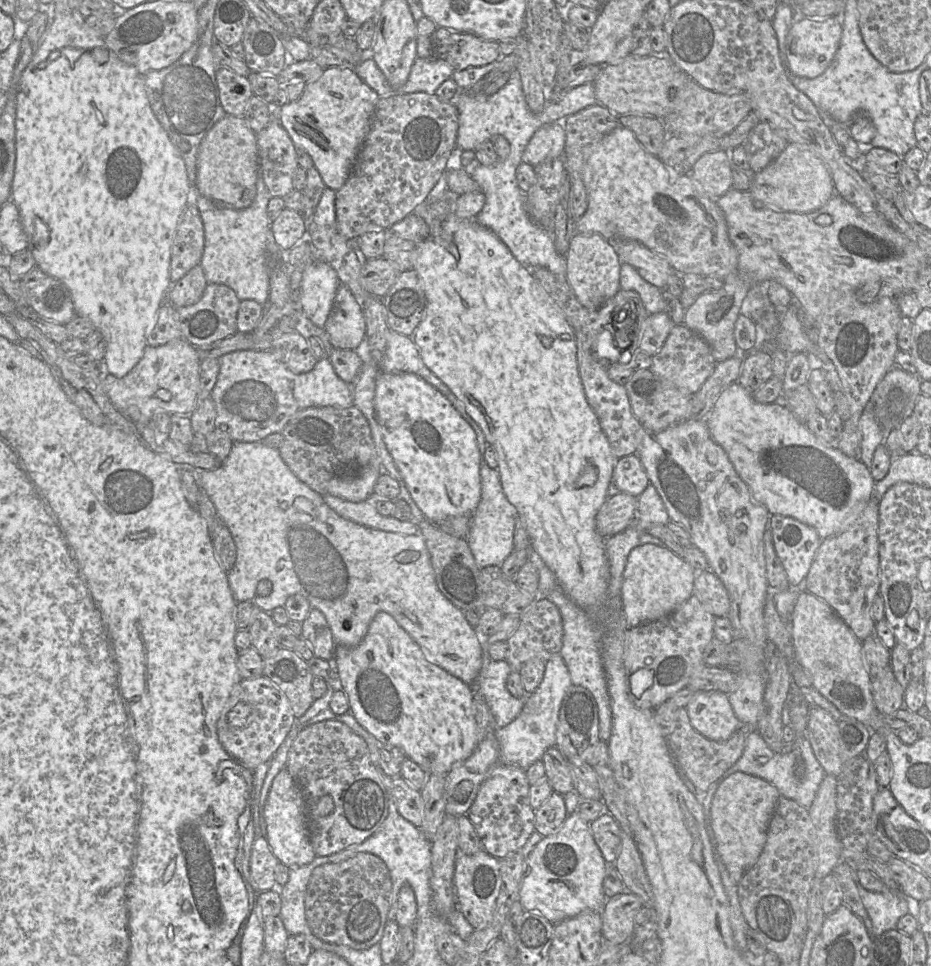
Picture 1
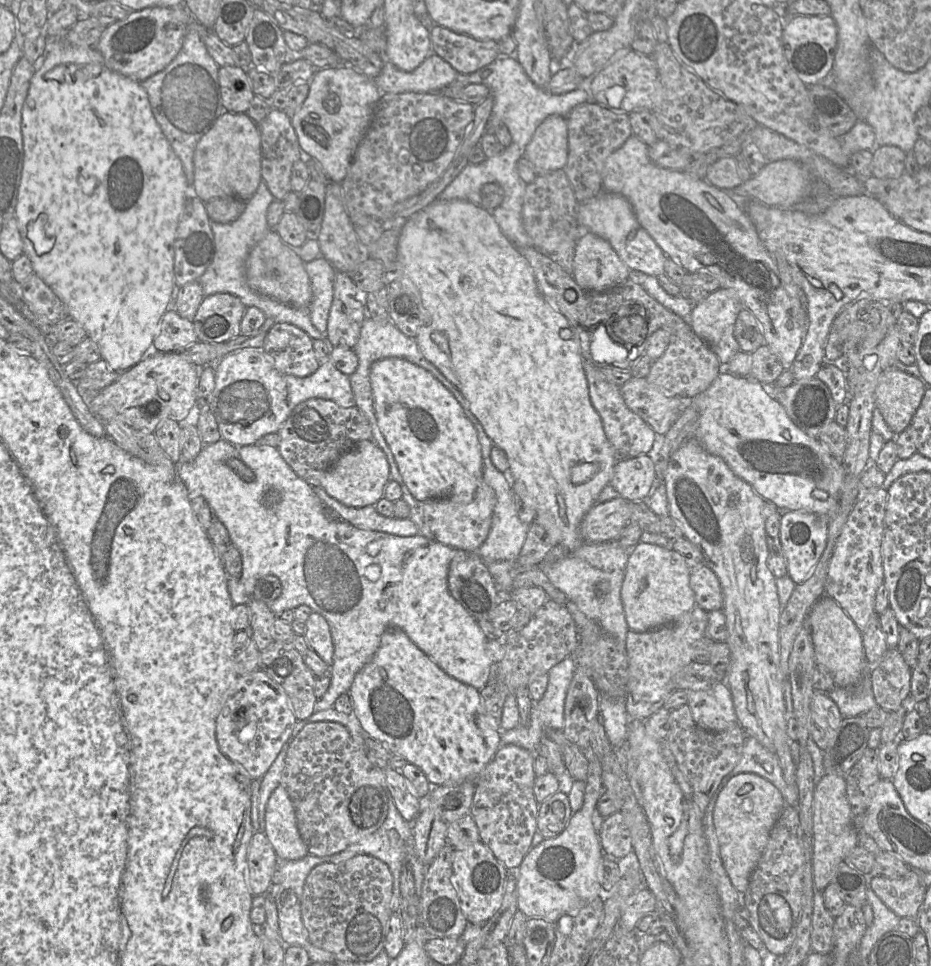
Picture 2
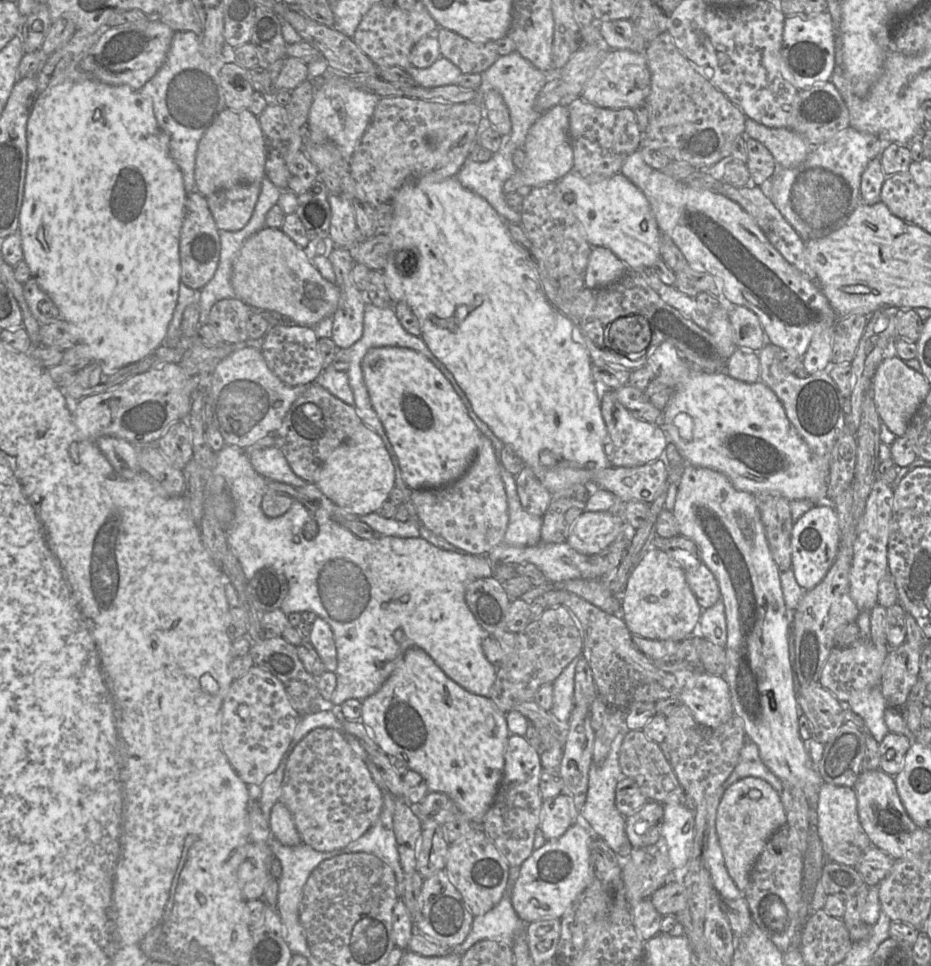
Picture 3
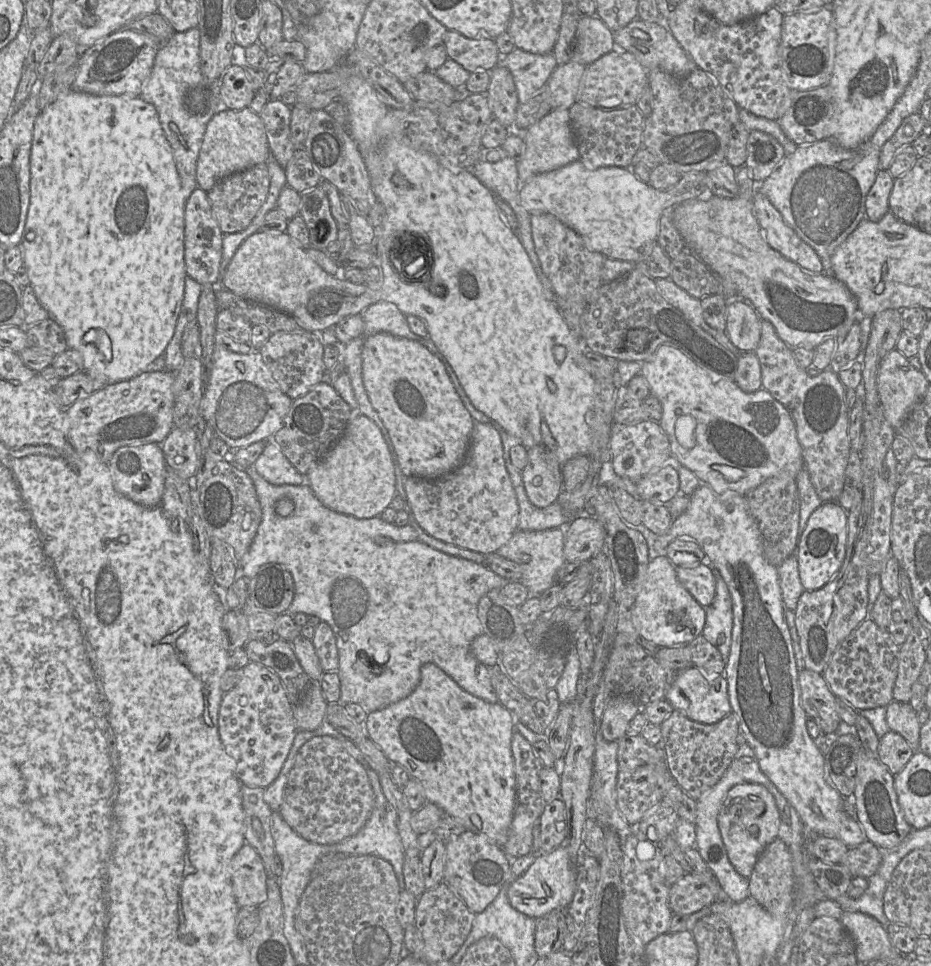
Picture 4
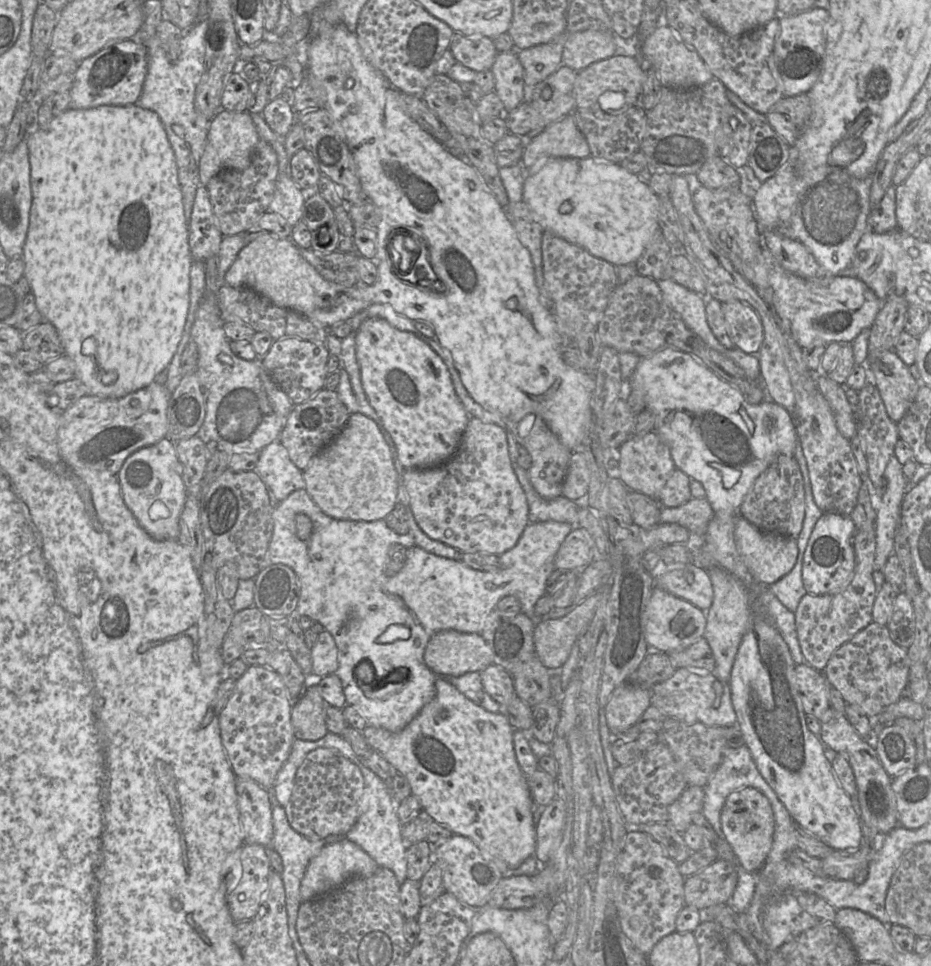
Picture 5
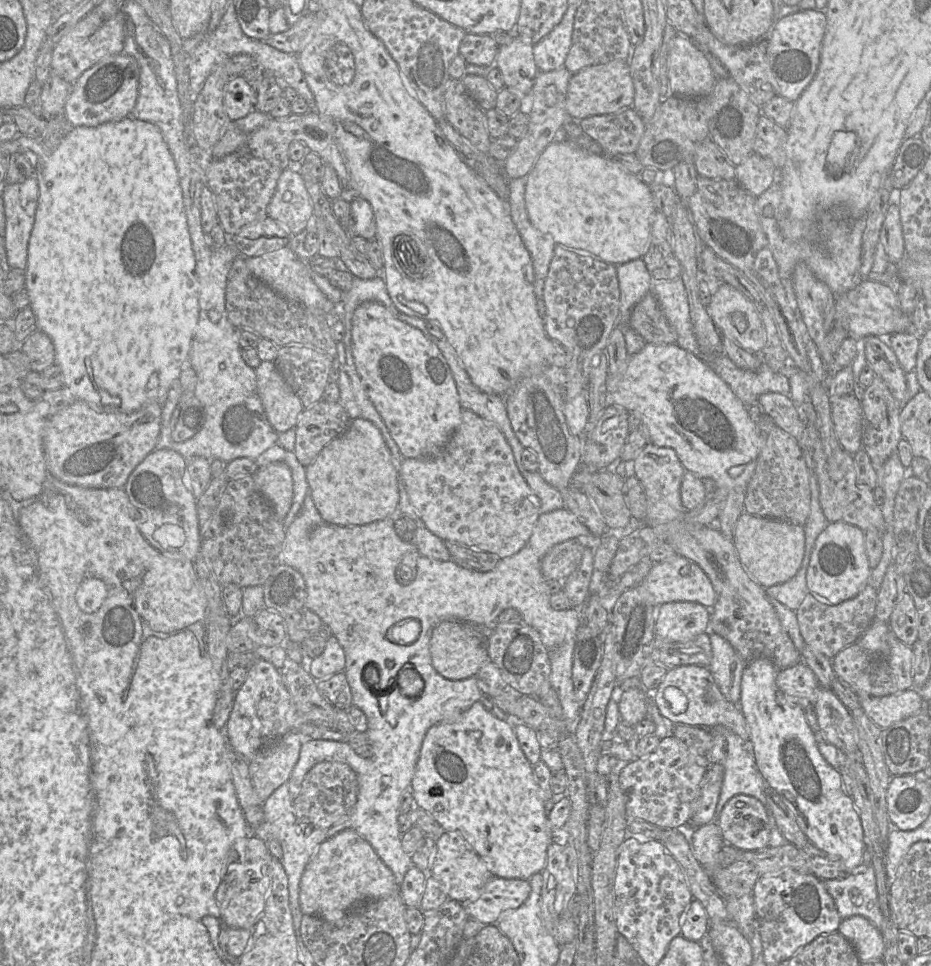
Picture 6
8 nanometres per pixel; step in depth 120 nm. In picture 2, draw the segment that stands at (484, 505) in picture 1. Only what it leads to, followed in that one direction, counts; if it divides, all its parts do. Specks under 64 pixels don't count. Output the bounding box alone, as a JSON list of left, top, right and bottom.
[459,402,530,563]

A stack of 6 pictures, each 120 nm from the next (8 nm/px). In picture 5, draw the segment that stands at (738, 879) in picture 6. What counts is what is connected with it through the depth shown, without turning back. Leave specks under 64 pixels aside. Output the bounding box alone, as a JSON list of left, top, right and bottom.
[685,860,737,911]

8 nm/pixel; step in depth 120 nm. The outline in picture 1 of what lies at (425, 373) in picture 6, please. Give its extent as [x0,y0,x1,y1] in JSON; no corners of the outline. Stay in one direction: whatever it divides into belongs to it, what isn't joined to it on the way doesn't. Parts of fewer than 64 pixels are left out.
[375,372,481,523]

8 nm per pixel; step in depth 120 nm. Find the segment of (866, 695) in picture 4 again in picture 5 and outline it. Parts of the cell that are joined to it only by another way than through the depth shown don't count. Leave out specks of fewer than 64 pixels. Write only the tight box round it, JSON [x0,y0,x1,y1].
[824,621,911,717]

